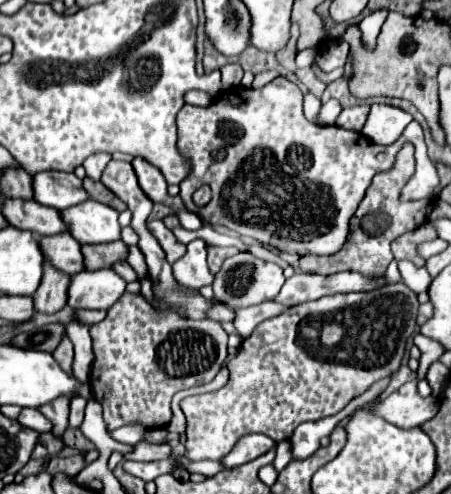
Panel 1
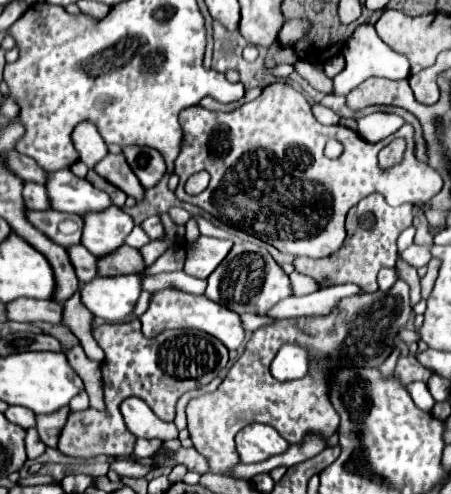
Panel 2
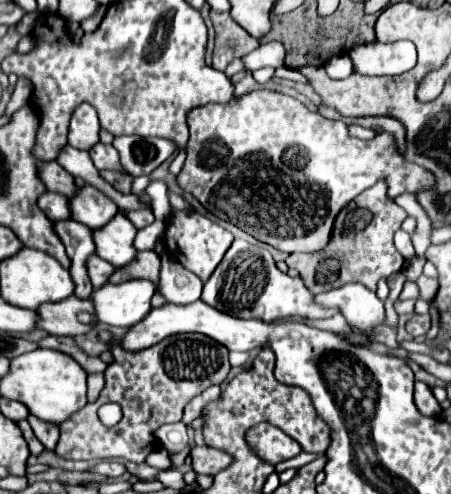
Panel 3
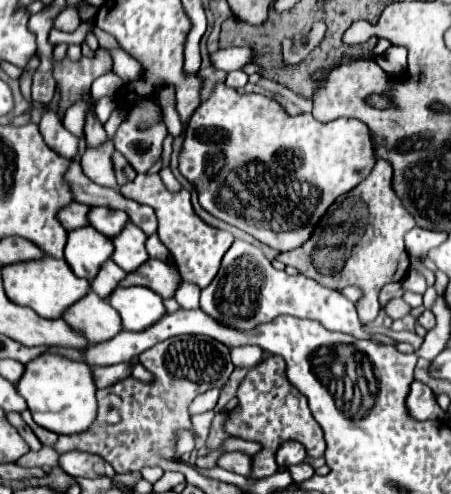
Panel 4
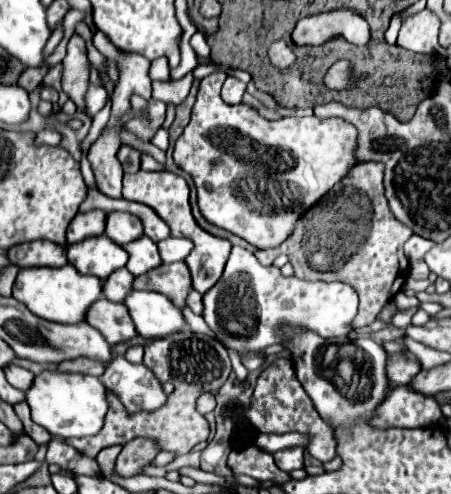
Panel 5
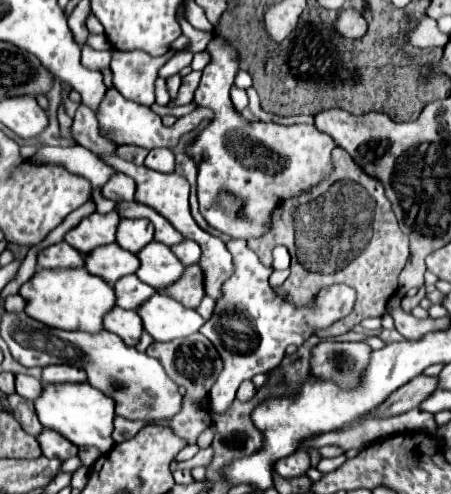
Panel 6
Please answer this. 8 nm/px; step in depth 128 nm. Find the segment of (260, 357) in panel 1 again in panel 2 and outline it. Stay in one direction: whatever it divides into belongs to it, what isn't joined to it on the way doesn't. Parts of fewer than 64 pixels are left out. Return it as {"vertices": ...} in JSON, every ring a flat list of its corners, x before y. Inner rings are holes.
{"vertices":[[398,280,388,292,374,292,352,296,340,302,340,306,328,318,288,318,272,326,260,328,252,334,244,354,230,368,216,392,190,400,188,430,194,448,208,458,210,472,232,478,232,468,240,464,240,456,234,446,234,436,248,424,260,422,276,428,282,438,290,444,304,444,308,434,328,440,338,430,338,414,328,402,326,376,330,368,340,364,354,366,380,366,394,350,394,340,400,328,412,314,408,300,408,284],[286,340,302,340,304,346,312,348,312,368,302,380,278,382,270,374,270,362,278,348]]}

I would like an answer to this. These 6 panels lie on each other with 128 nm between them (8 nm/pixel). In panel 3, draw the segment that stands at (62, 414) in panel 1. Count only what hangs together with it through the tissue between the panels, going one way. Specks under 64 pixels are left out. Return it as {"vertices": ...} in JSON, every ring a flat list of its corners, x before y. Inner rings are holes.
{"vertices":[[32,414,28,416,28,422,30,422,36,438,44,444,44,448,46,448,46,450,54,450,54,446,56,446,56,442,58,442,58,426,48,424,48,422,42,422,42,420,38,420,38,418,32,416]]}

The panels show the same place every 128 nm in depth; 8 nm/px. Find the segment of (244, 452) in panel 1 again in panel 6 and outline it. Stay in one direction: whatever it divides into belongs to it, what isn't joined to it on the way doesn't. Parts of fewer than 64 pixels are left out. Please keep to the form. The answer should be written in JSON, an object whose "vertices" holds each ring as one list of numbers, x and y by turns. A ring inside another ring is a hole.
{"vertices":[[298,450,288,458,282,458,276,466,274,466,276,474,280,478,298,478,304,476,310,470,310,456,306,450]]}

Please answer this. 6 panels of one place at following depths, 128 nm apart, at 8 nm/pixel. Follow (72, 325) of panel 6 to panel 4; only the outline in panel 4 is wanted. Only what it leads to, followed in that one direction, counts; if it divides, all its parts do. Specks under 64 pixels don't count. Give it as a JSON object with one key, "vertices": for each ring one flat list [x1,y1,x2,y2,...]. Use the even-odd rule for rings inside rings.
{"vertices":[[50,256,44,260,18,262,18,264,6,266,2,270,2,280,4,280,6,296,12,302,20,306,30,306,38,316,52,318,52,320,62,318,62,312,66,312,72,304,76,304,76,300,82,300,90,290,90,282,74,276,66,260,58,260]]}

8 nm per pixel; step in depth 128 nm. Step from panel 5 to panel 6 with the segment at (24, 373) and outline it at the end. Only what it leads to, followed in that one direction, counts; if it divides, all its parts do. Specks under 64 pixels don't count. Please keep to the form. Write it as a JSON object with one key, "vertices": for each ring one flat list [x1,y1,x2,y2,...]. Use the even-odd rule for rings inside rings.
{"vertices":[[16,374,16,392,26,400,36,402,36,398,40,398,42,392,42,382,26,374]]}

